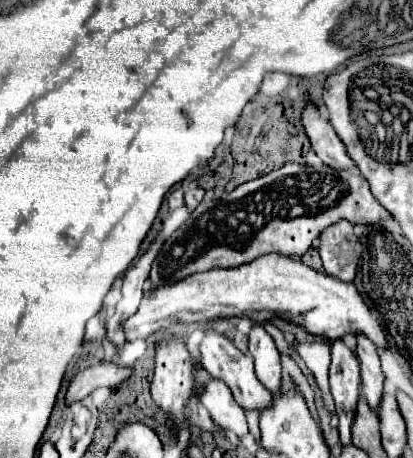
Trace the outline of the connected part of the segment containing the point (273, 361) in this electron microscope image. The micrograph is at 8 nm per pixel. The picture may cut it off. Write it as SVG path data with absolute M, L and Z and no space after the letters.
M255 324L249 332L249 352L255 360L255 372L261 384L269 392L281 390L281 354L261 324Z

